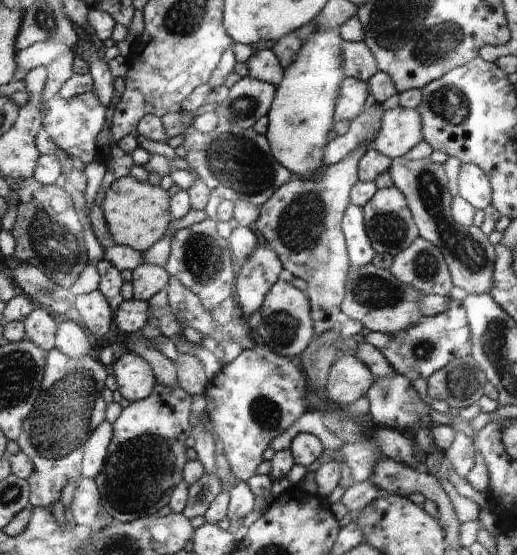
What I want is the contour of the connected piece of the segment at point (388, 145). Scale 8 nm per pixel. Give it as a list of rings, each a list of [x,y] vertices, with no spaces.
[[[395,107],[384,110],[372,146],[392,160],[410,152],[422,140],[423,120],[417,109]]]

